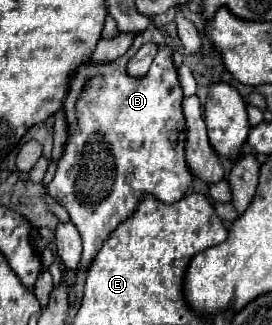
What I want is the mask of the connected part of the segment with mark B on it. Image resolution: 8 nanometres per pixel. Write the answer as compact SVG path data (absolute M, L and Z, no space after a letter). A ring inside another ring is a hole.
M149 26L145 32L135 34L131 48L123 54L123 66L121 66L117 60L105 62L105 64L85 62L85 64L81 64L81 66L77 68L77 72L73 72L73 76L69 78L69 90L67 90L67 96L65 96L65 100L63 100L63 112L65 112L65 118L67 118L69 136L67 136L67 142L65 142L65 146L63 146L63 154L61 154L61 158L59 158L59 162L57 162L55 178L49 182L47 190L49 190L51 198L55 198L57 202L61 202L61 204L65 206L65 210L69 212L71 222L77 226L77 230L79 230L79 234L81 234L81 240L83 240L83 254L81 254L81 262L79 262L79 266L77 266L77 270L75 270L77 276L83 274L83 272L87 270L87 266L91 266L93 258L95 258L97 252L99 252L99 246L107 240L107 236L109 236L129 214L133 214L133 210L137 208L137 200L139 200L143 194L153 194L153 196L159 198L161 202L177 202L177 200L181 200L181 198L185 196L187 188L191 186L193 174L191 174L191 170L189 170L189 166L187 166L187 162L185 162L187 126L185 126L185 118L183 118L183 112L181 112L181 102L183 102L183 90L181 90L181 86L179 86L177 70L175 70L175 66L173 66L173 62L171 62L171 50L169 50L169 46L165 46L165 38L163 38L161 30L155 28L155 26ZM147 42L159 44L159 52L157 52L157 56L155 56L155 60L153 60L149 72L147 72L145 76L135 78L135 76L127 74L127 62L129 62L129 60L135 56L135 52L137 52L143 44L147 44Z

